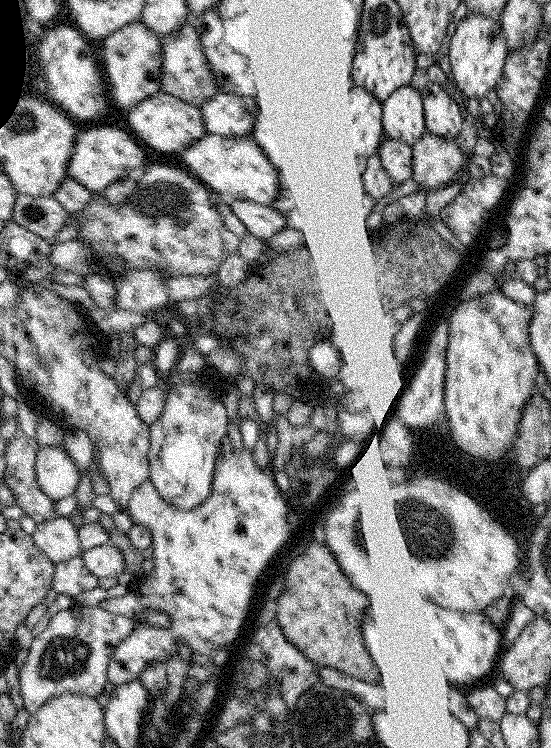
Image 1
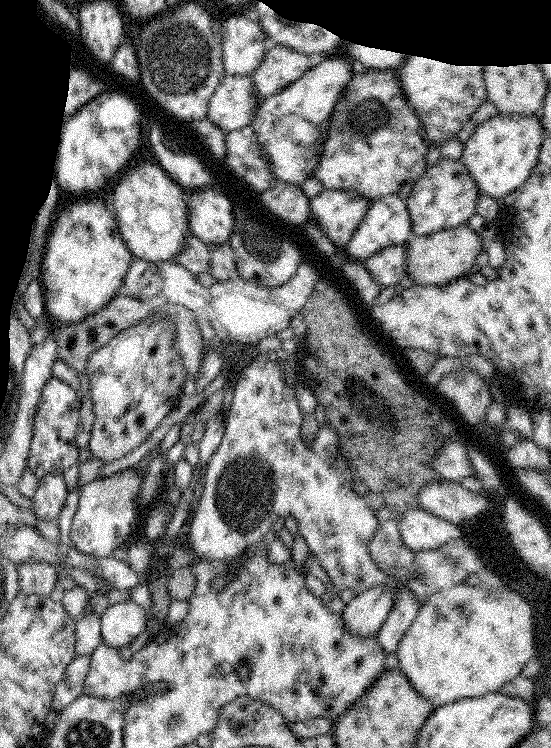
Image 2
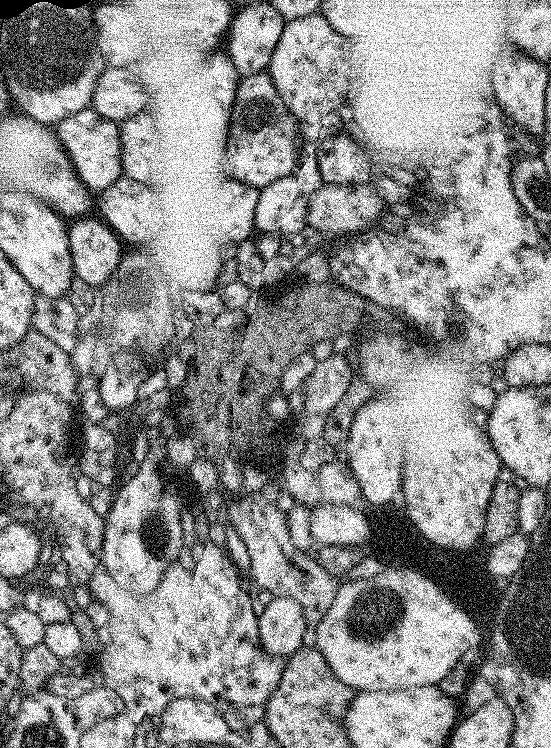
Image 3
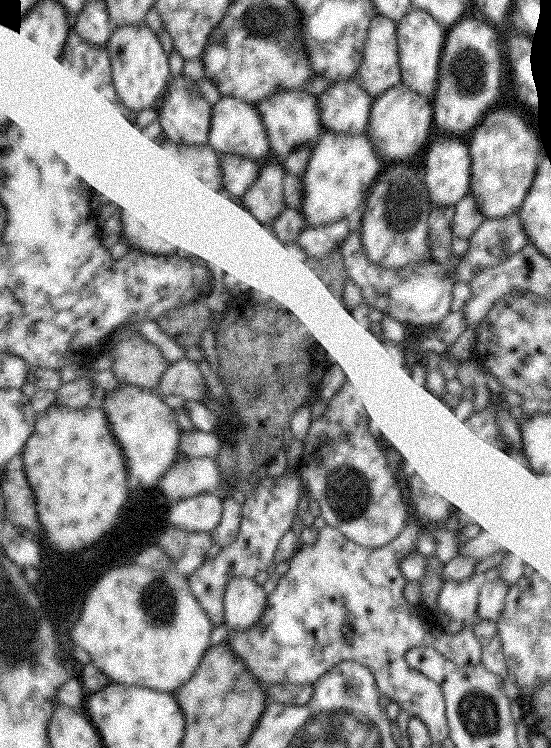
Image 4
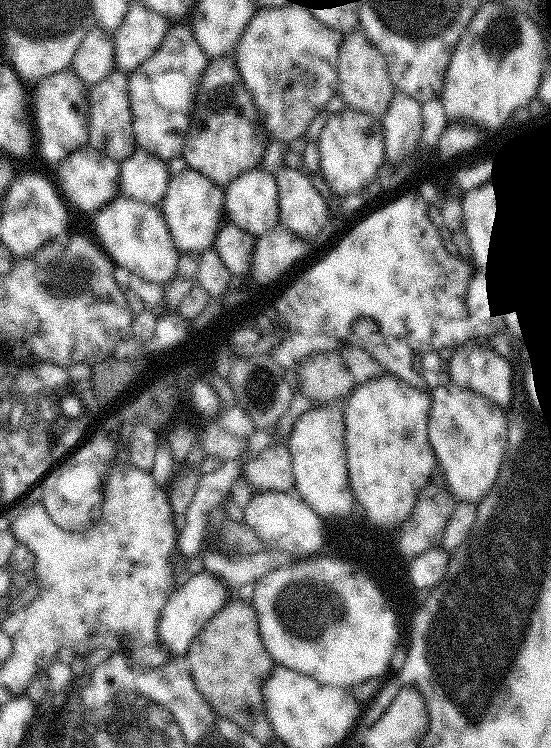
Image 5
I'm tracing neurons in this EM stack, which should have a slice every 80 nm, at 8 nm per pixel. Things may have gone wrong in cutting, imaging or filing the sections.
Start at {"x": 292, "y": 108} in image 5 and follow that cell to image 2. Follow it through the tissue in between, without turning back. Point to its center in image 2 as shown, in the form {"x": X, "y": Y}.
{"x": 444, "y": 83}

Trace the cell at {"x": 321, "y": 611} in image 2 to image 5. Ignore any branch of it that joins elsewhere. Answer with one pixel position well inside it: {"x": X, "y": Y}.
{"x": 106, "y": 587}

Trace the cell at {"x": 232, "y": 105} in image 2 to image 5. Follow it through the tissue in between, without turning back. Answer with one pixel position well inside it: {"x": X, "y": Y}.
{"x": 95, "y": 60}

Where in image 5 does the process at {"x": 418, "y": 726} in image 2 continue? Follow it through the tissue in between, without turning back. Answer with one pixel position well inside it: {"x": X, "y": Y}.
{"x": 229, "y": 662}

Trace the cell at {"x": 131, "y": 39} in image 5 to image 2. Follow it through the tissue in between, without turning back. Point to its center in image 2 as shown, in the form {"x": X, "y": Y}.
{"x": 280, "y": 70}

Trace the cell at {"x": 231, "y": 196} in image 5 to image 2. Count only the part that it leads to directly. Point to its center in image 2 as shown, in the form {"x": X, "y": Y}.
{"x": 386, "y": 225}

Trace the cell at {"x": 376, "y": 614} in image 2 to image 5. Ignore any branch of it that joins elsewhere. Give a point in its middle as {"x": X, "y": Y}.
{"x": 205, "y": 595}

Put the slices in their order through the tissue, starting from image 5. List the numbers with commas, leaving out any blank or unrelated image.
5, 1, 3, 4, 2

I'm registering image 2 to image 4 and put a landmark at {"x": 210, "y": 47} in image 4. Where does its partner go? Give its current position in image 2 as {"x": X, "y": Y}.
{"x": 410, "y": 145}

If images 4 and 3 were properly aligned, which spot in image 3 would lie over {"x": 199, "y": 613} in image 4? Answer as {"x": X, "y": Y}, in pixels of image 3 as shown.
{"x": 333, "y": 618}

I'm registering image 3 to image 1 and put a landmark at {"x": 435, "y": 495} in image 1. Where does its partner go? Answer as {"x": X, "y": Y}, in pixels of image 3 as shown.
{"x": 395, "y": 583}

